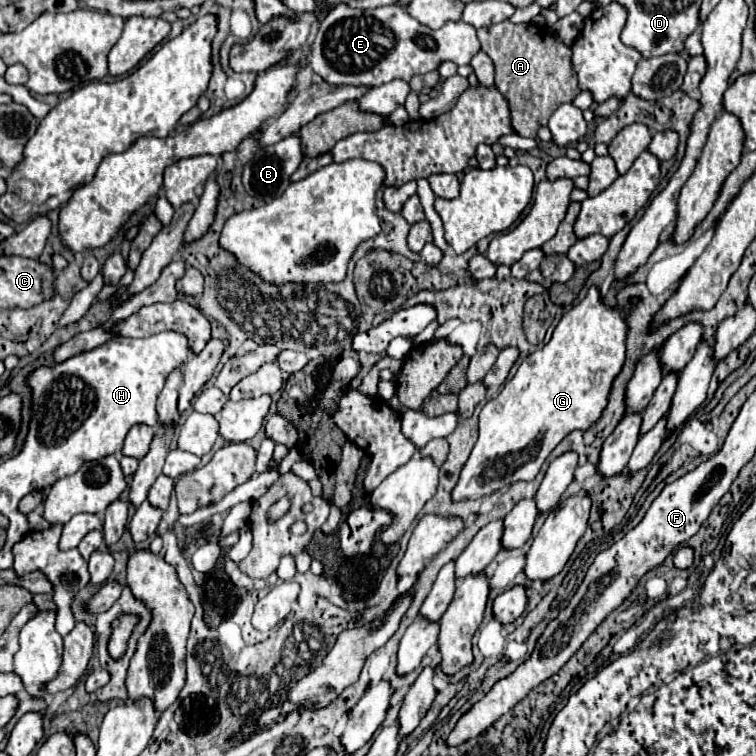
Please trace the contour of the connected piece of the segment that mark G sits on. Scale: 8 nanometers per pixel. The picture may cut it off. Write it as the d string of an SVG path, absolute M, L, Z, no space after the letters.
M590 287L588 295L560 319L552 333L552 339L542 349L530 353L518 367L516 375L510 381L506 381L500 395L482 407L478 415L480 435L460 473L460 481L452 491L454 501L480 499L482 495L490 495L492 491L502 489L514 479L532 481L538 475L546 457L568 433L576 429L586 431L600 419L604 407L608 405L612 383L616 375L622 371L626 359L626 315L628 311L622 307L604 305L600 291L596 287Z

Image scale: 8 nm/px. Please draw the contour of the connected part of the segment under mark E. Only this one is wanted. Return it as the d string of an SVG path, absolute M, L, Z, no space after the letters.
M386 5L376 9L358 11L352 7L334 7L316 33L310 51L310 63L330 85L364 85L378 87L394 79L410 81L414 75L422 75L438 69L440 63L452 61L456 65L468 65L480 51L476 29L462 21L450 21L438 31L418 23L414 17L398 5Z

